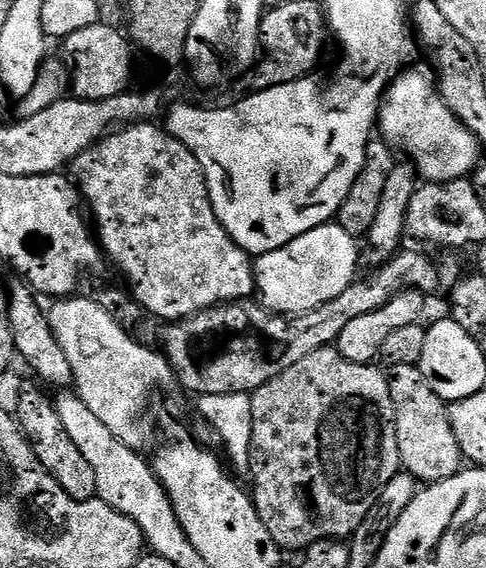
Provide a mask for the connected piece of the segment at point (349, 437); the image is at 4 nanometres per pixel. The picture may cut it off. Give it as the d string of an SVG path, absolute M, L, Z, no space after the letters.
M324 346L319 348L319 352L311 352L311 356L303 356L299 364L291 364L287 372L279 372L279 376L267 380L263 388L253 391L251 395L251 452L247 467L247 473L253 477L251 497L259 512L259 520L263 520L263 528L271 532L271 540L275 540L275 544L280 546L282 551L298 550L301 552L316 542L352 538L355 528L363 524L363 516L367 516L367 512L371 512L371 507L375 505L375 500L379 500L379 492L387 488L391 476L395 476L400 470L401 457L399 456L399 440L395 432L395 408L391 404L391 388L386 371L380 365L352 363L333 346Z

